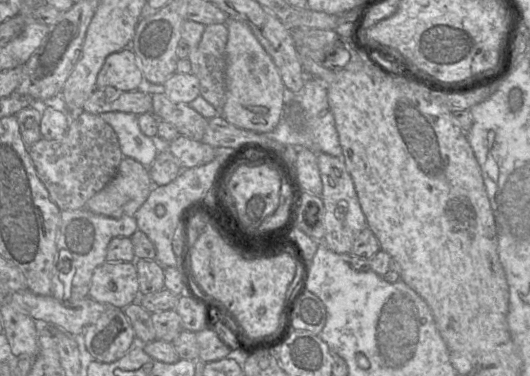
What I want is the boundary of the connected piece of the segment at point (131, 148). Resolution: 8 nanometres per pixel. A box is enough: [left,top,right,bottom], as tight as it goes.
[100,111,159,167]

